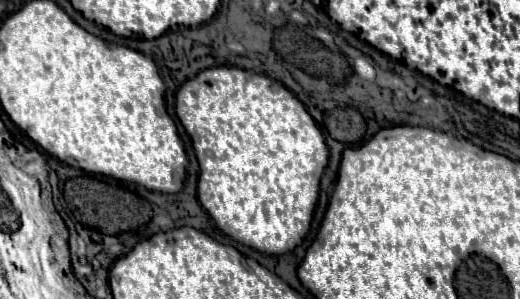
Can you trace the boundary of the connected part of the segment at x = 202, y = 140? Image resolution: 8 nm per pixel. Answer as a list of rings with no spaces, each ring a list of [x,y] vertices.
[[[219,66],[219,68],[207,68],[203,72],[199,72],[193,80],[187,80],[179,90],[177,90],[177,98],[175,98],[175,112],[177,118],[181,120],[181,124],[185,126],[187,134],[193,140],[193,148],[199,160],[199,186],[197,186],[197,196],[201,206],[209,212],[209,216],[217,222],[217,226],[231,236],[233,240],[259,250],[263,254],[287,254],[293,252],[295,246],[309,234],[311,228],[311,218],[313,218],[313,210],[319,198],[319,182],[323,176],[323,170],[329,164],[329,150],[325,144],[325,138],[319,130],[319,126],[315,124],[315,120],[309,116],[309,112],[305,110],[305,106],[293,96],[293,92],[289,92],[281,82],[275,82],[263,74],[255,74],[255,72],[247,72],[243,68],[231,68],[231,66]]]

